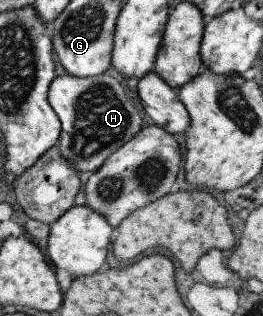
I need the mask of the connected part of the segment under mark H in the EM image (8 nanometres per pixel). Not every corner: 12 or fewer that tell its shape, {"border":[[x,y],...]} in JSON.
{"border":[[111,71],[46,95],[59,154],[96,171],[143,118]]}

